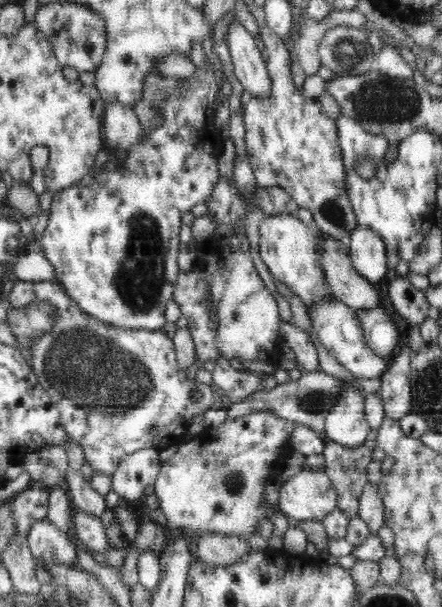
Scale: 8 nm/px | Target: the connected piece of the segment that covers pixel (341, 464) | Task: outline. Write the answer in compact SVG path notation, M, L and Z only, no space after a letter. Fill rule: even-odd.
M327 440L324 445L324 471L335 487L337 507L347 517L354 517L358 514L359 499L368 482L368 467L372 462L373 451L365 444L348 448Z

